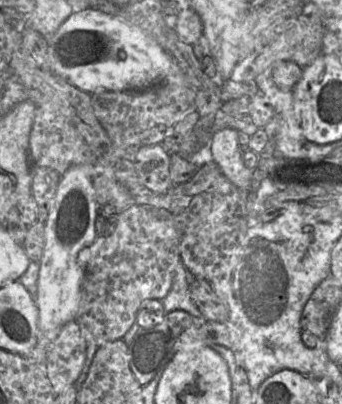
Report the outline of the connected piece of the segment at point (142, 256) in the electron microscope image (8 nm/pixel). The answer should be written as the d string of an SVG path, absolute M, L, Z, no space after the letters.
M133 204L125 209L118 215L116 220L116 228L109 236L100 235L96 237L94 243L88 250L88 259L84 264L84 279L80 291L80 300L78 306L78 312L75 321L80 327L81 333L86 341L87 345L87 355L84 366L80 372L80 375L74 385L76 387L81 387L85 382L90 366L92 364L93 358L97 350L107 342L122 339L126 332L131 328L131 326L136 323L136 315L142 302L148 299L162 300L170 291L172 286L173 277L175 274L175 269L178 262L181 260L180 257L180 243L181 243L181 232L174 227L174 225L167 221L165 217L158 217L158 214L154 213L151 208Z

